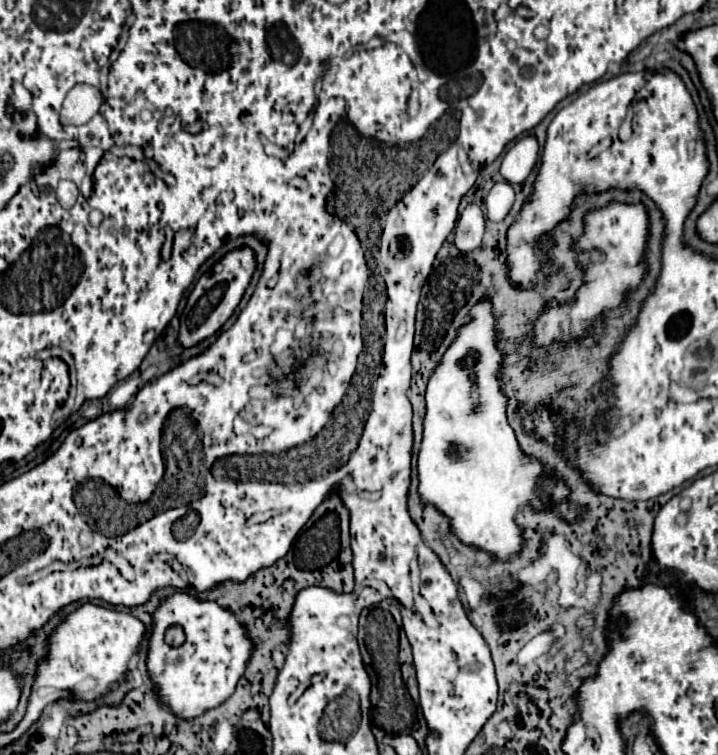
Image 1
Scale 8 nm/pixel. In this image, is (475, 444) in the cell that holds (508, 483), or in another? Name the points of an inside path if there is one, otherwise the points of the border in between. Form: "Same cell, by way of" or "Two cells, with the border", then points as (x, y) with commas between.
Same cell, by way of (487, 466)

